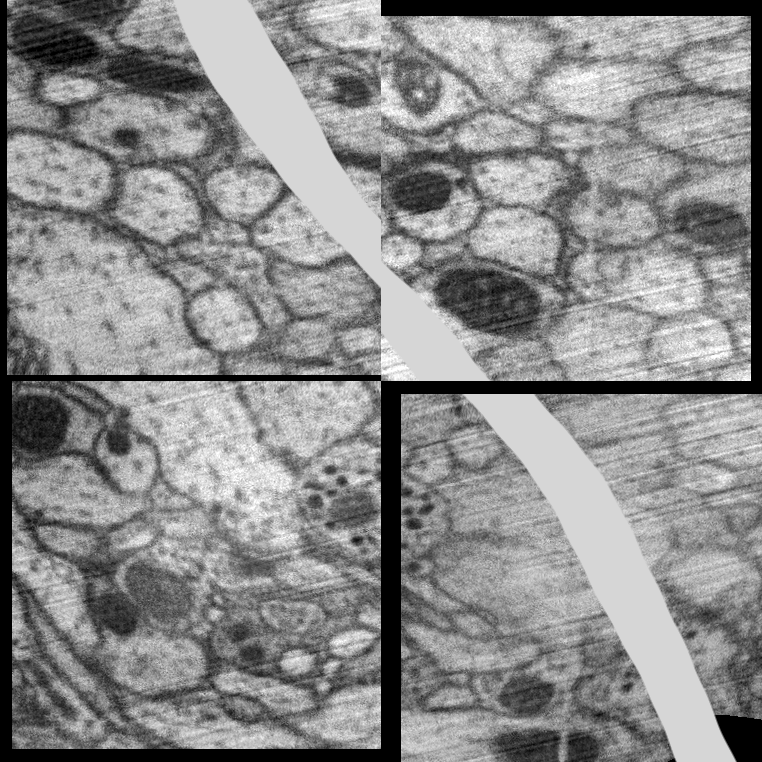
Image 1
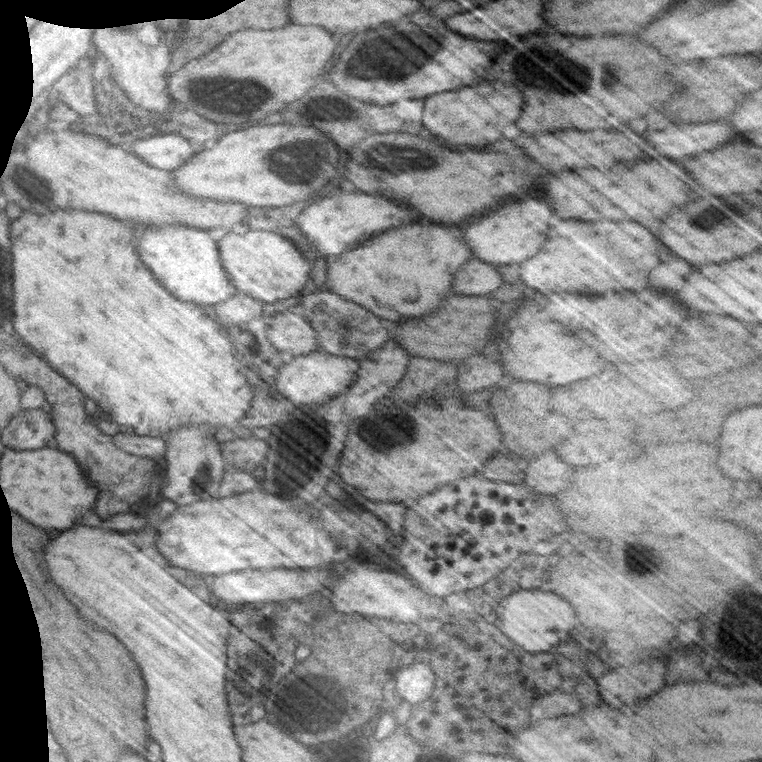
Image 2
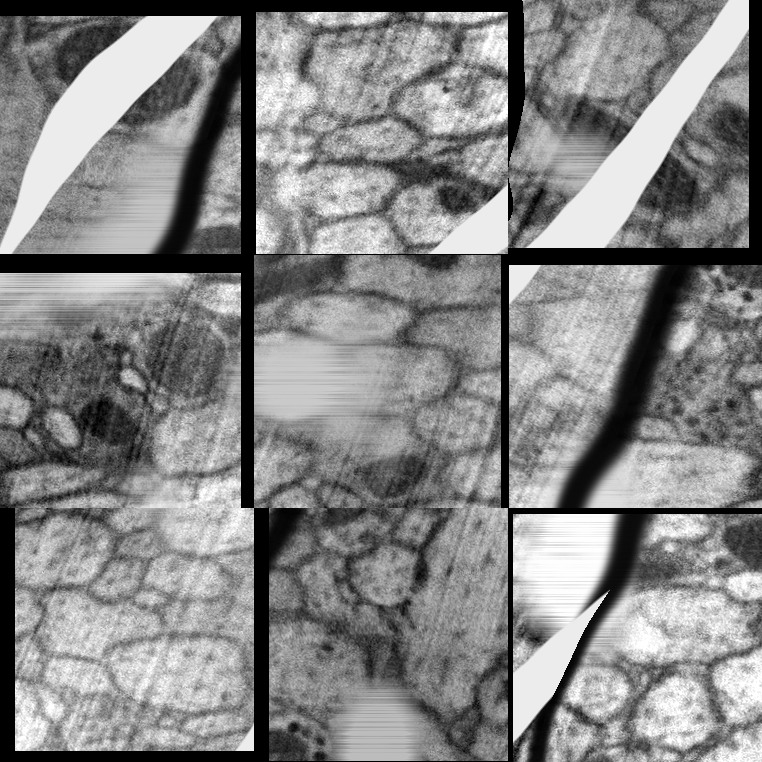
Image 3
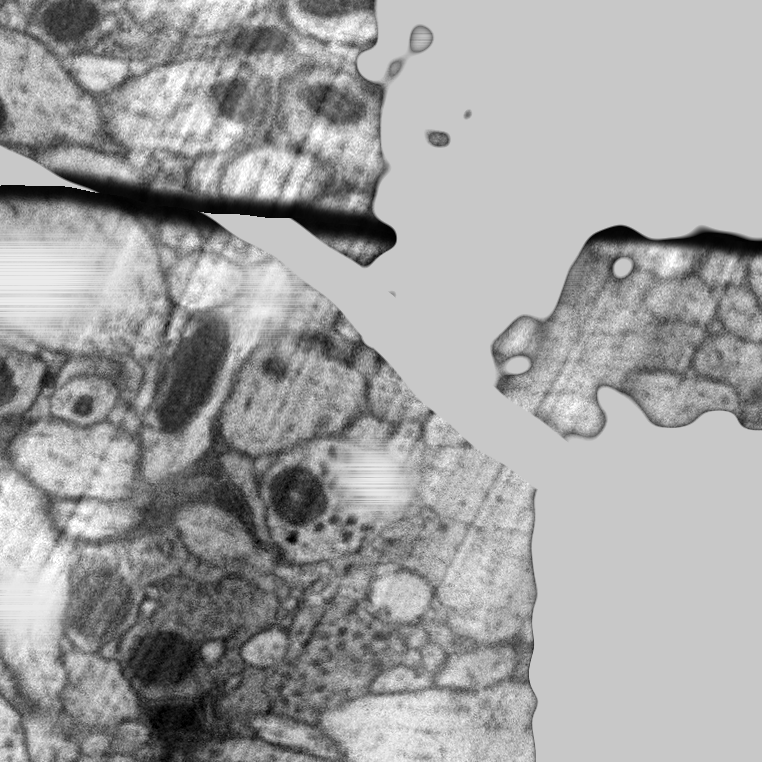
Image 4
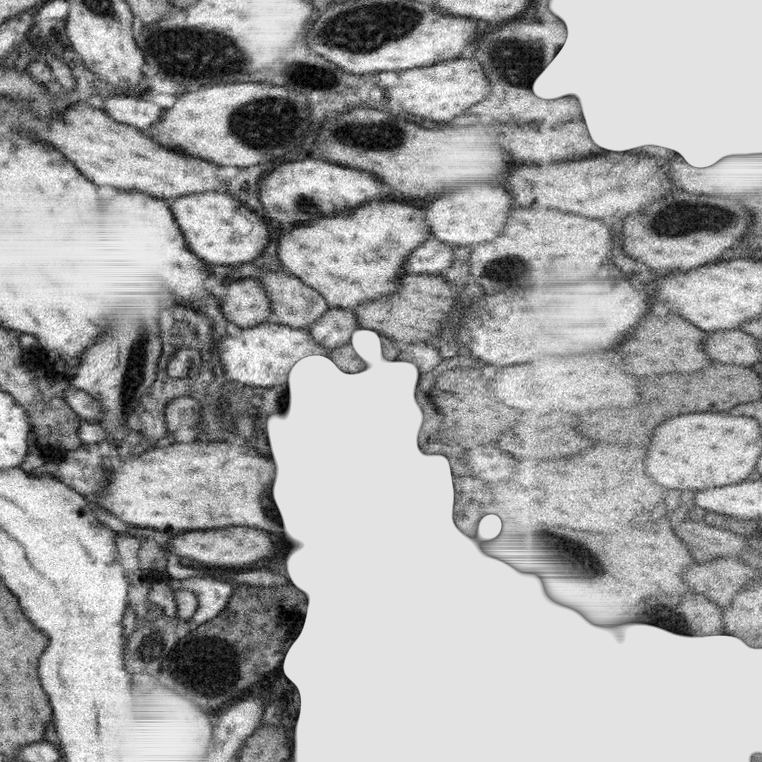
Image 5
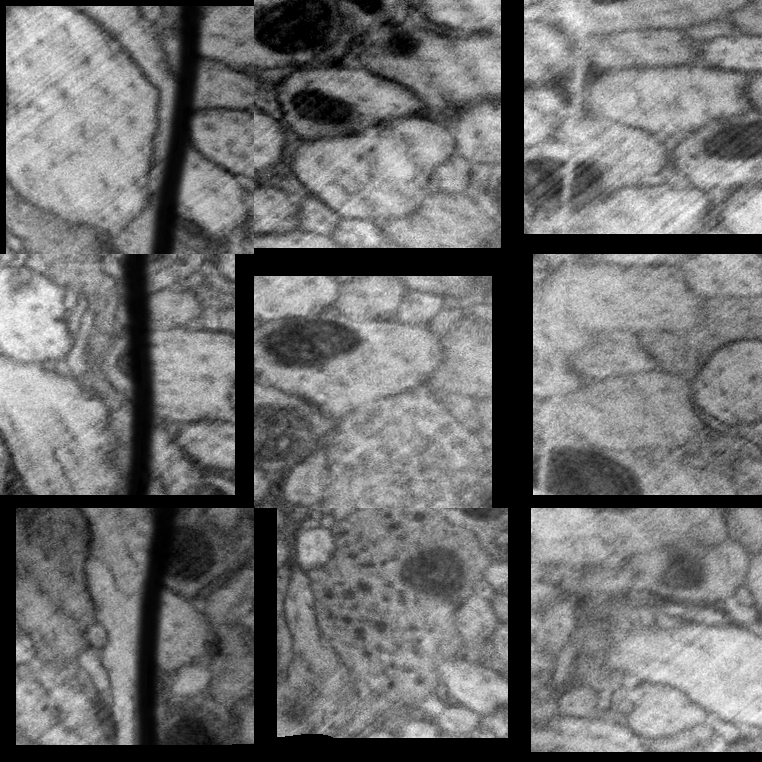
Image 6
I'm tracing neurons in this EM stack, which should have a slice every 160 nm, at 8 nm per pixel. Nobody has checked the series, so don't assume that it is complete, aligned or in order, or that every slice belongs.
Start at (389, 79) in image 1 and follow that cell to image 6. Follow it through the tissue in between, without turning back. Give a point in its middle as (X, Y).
(466, 3)

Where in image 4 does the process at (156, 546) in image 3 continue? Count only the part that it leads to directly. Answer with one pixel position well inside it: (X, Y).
(719, 267)

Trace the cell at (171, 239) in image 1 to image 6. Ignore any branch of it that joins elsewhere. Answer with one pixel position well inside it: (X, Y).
(244, 144)

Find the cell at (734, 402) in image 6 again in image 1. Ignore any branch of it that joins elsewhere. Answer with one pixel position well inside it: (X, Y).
(741, 432)

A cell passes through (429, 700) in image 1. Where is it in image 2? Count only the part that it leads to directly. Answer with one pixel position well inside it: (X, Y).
(556, 704)

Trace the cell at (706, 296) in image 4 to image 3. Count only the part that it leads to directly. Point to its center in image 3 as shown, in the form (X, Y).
(179, 576)

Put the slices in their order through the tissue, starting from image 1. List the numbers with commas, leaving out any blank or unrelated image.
1, 3, 4, 2, 5, 6

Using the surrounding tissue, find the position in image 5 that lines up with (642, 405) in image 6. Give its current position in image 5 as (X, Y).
(618, 487)

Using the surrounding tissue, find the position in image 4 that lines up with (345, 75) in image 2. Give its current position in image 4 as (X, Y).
(319, 8)

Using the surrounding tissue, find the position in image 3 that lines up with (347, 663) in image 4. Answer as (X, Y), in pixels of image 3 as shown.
(686, 414)

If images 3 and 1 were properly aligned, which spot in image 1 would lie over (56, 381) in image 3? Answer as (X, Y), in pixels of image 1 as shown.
(294, 621)

